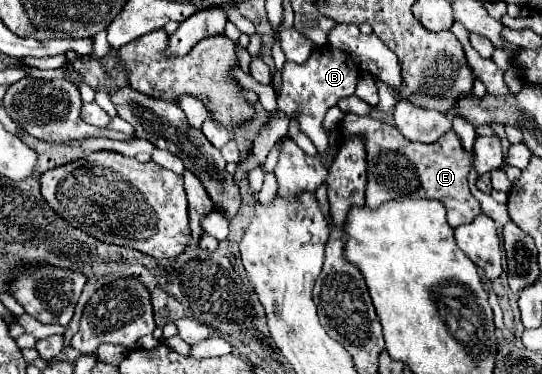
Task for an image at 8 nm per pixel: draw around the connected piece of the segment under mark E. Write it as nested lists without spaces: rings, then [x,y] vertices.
[[[345,115],[341,123],[343,139],[361,137],[367,151],[367,207],[377,209],[389,199],[437,199],[447,209],[447,221],[455,229],[465,225],[481,213],[479,201],[471,195],[467,185],[467,173],[473,157],[463,149],[459,137],[449,131],[435,143],[415,143],[379,119],[367,119],[357,115]]]

